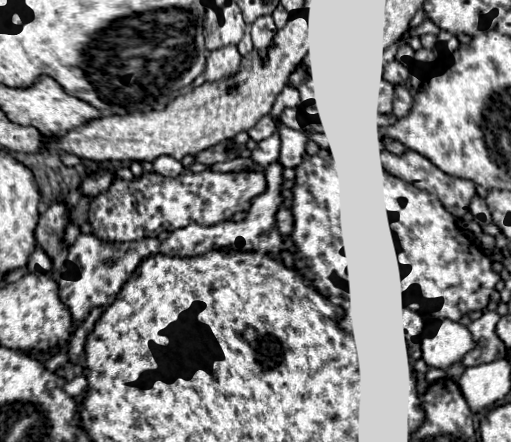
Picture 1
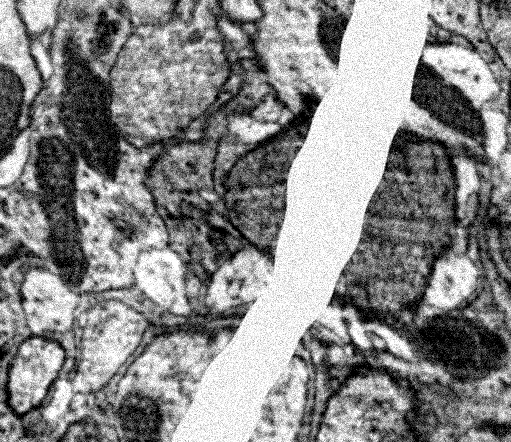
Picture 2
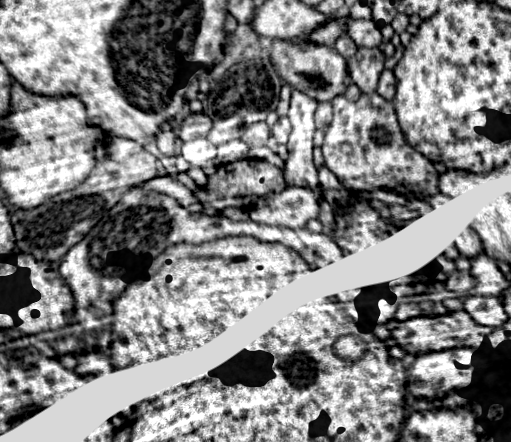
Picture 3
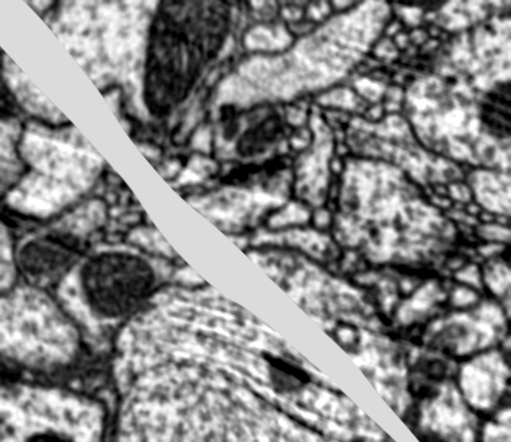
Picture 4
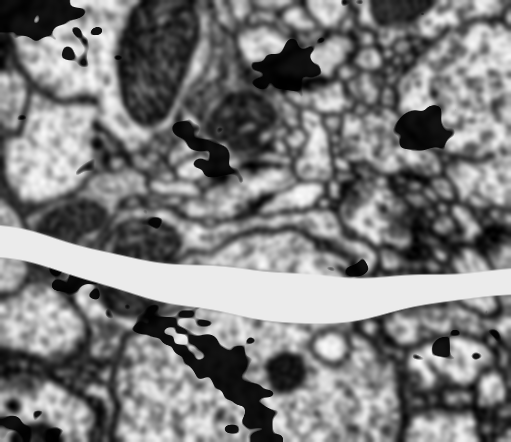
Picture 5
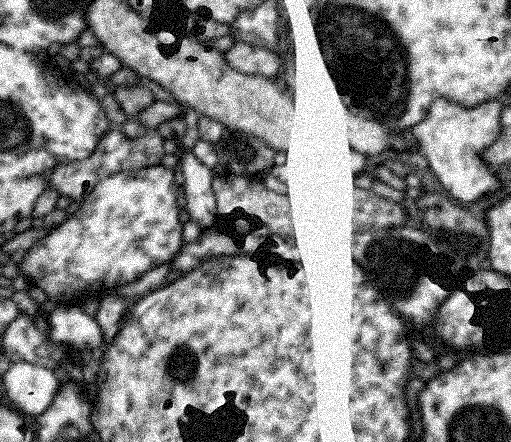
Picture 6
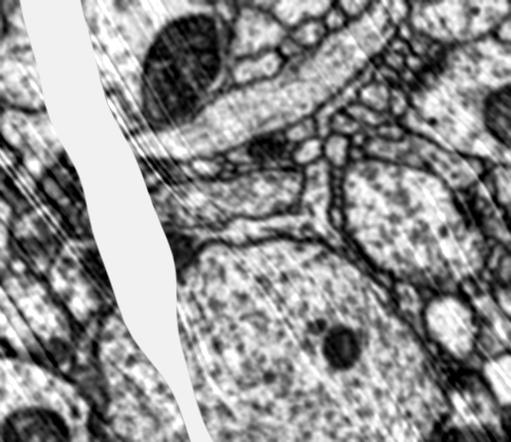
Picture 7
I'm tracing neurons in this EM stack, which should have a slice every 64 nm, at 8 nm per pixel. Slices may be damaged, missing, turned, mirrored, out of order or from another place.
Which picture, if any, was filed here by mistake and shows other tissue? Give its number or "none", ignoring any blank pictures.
2

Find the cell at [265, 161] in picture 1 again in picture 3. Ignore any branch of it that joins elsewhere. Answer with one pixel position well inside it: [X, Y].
[282, 131]

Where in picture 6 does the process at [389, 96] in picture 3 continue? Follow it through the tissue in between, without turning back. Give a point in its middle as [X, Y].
[115, 114]

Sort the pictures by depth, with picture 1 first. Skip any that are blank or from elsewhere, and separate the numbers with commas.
1, 7, 6, 4, 5, 3

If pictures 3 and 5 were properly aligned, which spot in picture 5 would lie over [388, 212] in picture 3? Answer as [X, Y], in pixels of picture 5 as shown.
[395, 194]

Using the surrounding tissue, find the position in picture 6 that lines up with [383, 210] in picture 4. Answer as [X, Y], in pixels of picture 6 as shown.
[123, 226]

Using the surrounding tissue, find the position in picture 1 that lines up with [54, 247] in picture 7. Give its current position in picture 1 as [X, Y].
[70, 242]

